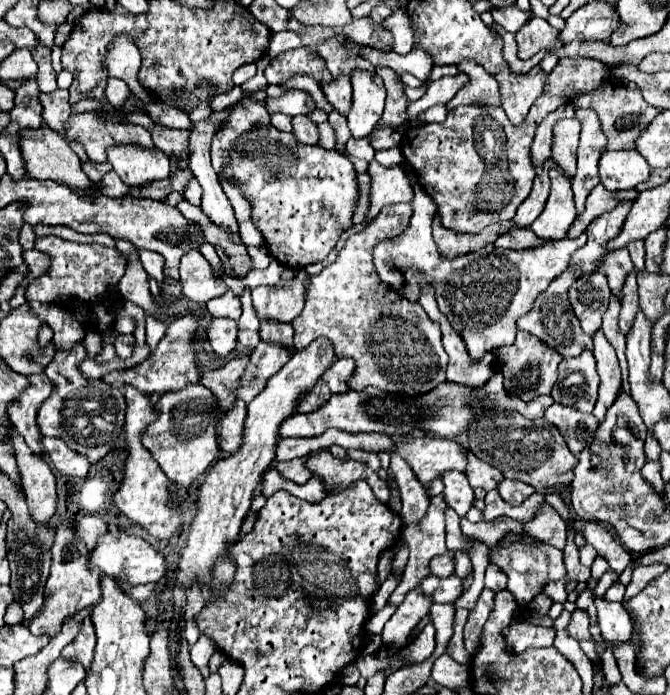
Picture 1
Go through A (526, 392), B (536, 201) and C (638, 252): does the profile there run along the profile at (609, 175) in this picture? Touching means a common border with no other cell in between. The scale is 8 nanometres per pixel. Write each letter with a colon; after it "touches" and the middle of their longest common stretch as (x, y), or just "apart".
A: apart
B: apart
C: apart

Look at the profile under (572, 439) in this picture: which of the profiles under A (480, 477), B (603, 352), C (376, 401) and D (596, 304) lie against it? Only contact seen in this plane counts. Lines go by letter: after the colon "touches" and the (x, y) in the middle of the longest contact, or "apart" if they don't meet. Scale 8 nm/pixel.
A: apart
B: touches (596, 417)
C: touches (546, 408)
D: apart

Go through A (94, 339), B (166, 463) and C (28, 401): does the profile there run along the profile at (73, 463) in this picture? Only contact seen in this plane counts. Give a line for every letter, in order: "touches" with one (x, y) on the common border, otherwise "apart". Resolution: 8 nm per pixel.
A: apart
B: apart
C: touches (42, 447)

